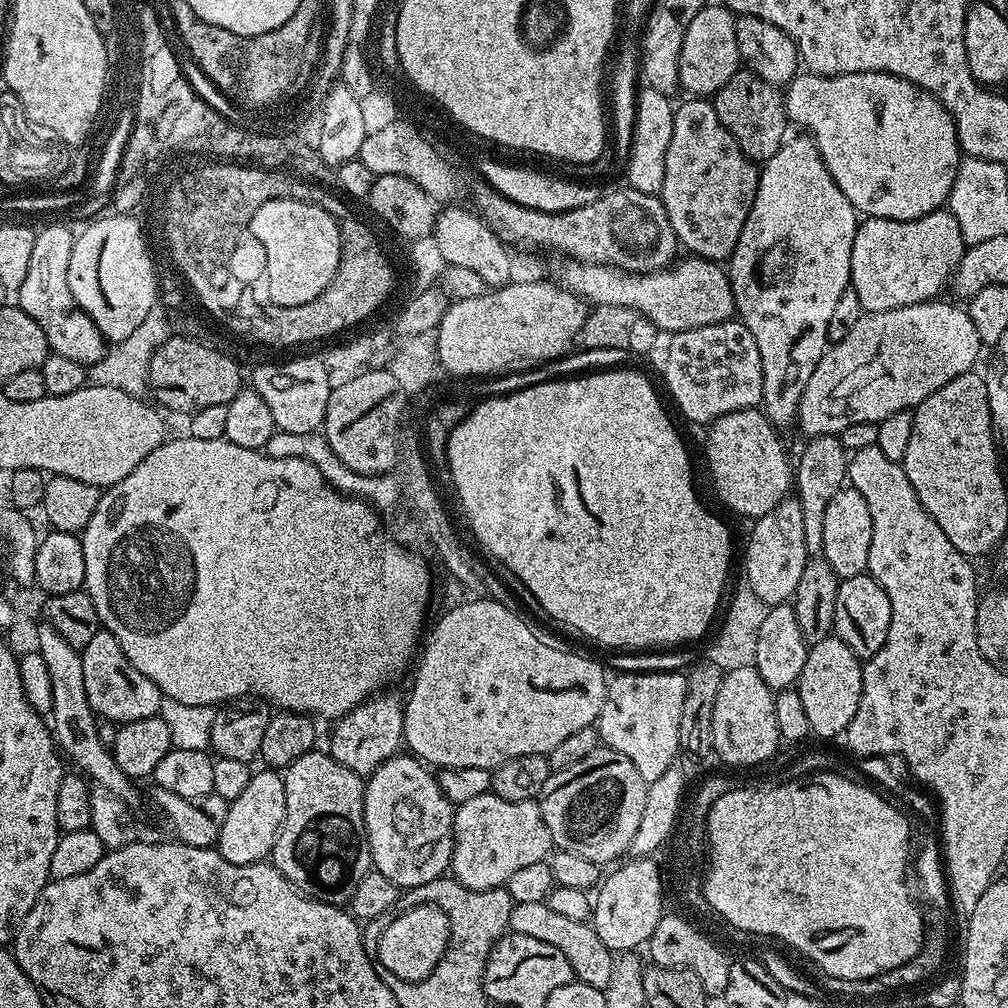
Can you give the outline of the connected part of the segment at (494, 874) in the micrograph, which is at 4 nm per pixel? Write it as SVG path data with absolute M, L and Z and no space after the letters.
M490 790L486 794L478 794L478 798L470 798L470 802L462 802L452 813L452 863L451 875L459 884L470 890L490 890L507 885L510 874L522 870L522 866L534 866L539 860L547 861L554 845L550 838L550 830L546 822L542 822L540 806L536 800L526 802L506 802L506 798L498 798Z

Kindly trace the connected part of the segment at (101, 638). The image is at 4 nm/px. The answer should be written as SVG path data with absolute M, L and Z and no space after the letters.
M103 630L94 634L94 638L86 642L80 657L82 679L86 682L86 698L90 698L90 706L97 717L105 716L121 725L159 713L162 699L160 687L150 678L146 678L142 670L134 670L134 666L130 666L130 658L122 654L122 646L118 646L114 634Z

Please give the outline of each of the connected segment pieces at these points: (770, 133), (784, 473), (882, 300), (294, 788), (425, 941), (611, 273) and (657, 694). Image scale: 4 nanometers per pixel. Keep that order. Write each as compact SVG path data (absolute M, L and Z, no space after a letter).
M741 70L732 75L726 86L716 91L710 102L718 114L718 122L730 130L745 158L763 162L778 154L786 139L784 131L790 128L790 121L788 113L784 111L784 92L777 85L766 82L750 71Z
M759 407L747 408L719 416L707 425L708 432L708 472L712 475L712 484L716 487L716 496L737 517L758 517L774 510L794 488L794 464L784 453L784 444L780 441L781 433L772 427L767 416Z
M937 210L917 220L869 216L861 219L856 226L854 246L850 250L850 290L858 294L858 302L864 312L894 310L937 299L956 273L958 262L964 257L965 247L962 230L958 230L954 214L947 210Z
M324 750L294 758L282 775L286 786L286 814L272 847L270 863L298 891L313 900L347 905L354 886L362 882L367 872L373 871L364 825L365 781Z
M423 904L401 911L385 925L379 942L378 962L386 966L392 976L402 981L421 981L433 972L448 948L449 919L437 907Z
M689 255L687 259L677 259L671 266L657 272L622 272L619 268L611 268L608 264L572 262L564 272L562 284L568 291L576 293L589 305L605 304L606 306L629 308L630 311L648 319L656 329L664 334L690 330L698 326L710 326L714 322L733 319L736 303L727 271L717 261L704 260L701 256Z
M628 672L617 674L614 683L608 686L608 693L600 711L598 727L600 739L607 747L626 754L634 762L638 774L642 774L645 784L653 784L668 768L677 763L676 755L681 755L679 724L682 718L682 706L686 702L688 677L684 672Z

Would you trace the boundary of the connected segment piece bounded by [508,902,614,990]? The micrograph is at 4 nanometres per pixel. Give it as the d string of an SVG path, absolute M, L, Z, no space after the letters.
M522 902L512 905L508 927L517 936L541 940L546 942L546 946L554 946L562 950L562 954L566 954L575 979L579 983L604 990L611 982L613 957L606 954L608 952L606 942L598 938L591 923L573 922L570 918L565 918L563 914L550 910L547 902Z

